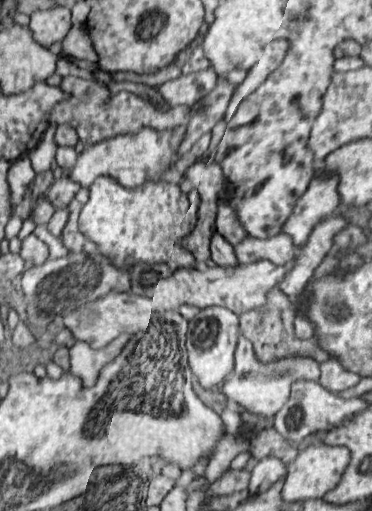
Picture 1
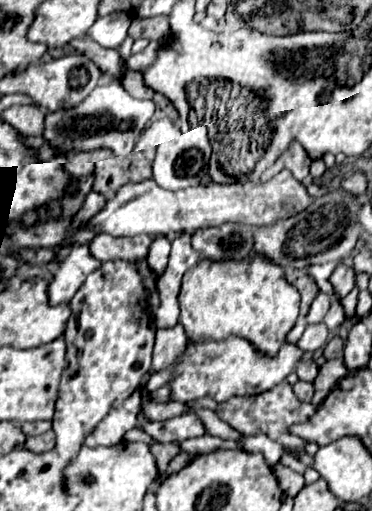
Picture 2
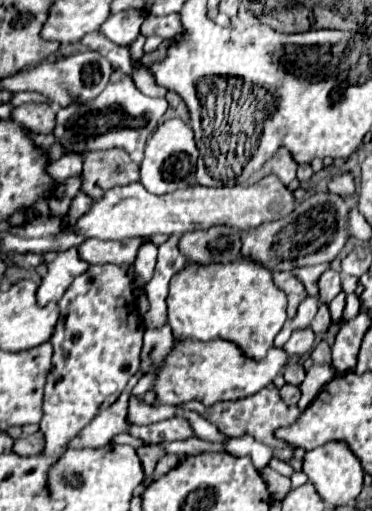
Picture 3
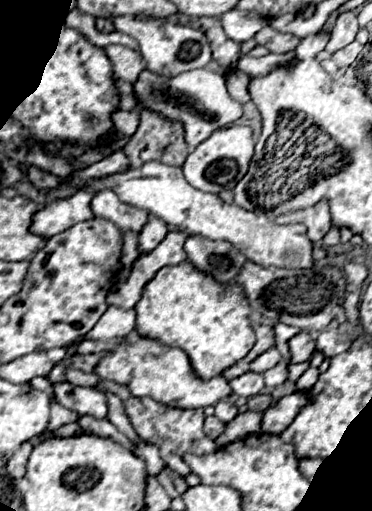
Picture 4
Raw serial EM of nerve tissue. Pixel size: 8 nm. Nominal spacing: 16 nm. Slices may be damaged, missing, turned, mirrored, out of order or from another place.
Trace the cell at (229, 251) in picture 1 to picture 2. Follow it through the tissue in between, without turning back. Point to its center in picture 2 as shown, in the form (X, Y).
(159, 255)

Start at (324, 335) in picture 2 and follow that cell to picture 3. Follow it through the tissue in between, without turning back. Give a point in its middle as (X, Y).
(302, 342)

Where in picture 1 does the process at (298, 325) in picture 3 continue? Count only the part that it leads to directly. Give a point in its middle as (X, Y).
(58, 220)

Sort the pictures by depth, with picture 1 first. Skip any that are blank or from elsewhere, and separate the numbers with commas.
1, 4, 2, 3

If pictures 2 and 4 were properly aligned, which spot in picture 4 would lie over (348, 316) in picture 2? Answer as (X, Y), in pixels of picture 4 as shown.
(286, 383)

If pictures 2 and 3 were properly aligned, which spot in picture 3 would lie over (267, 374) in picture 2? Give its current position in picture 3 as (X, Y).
(254, 377)

